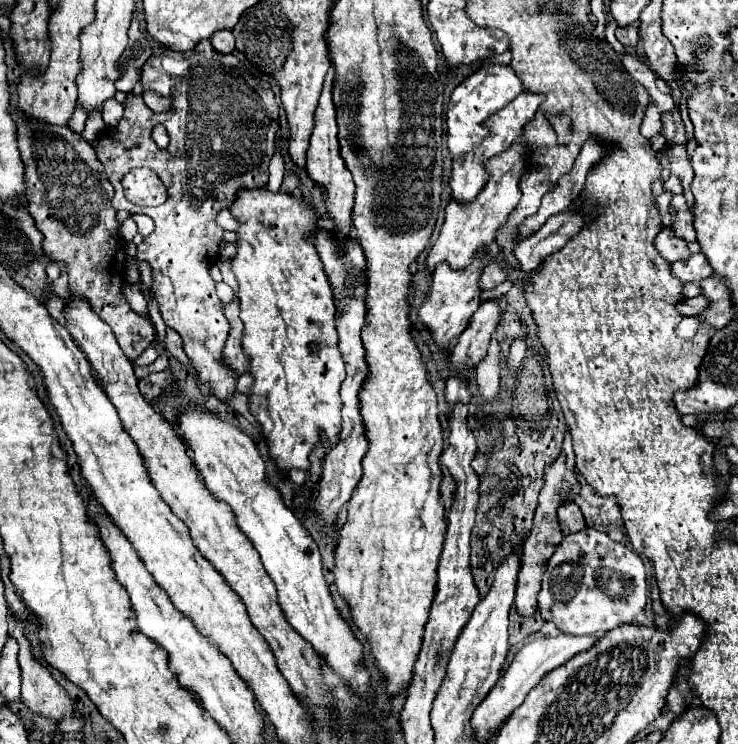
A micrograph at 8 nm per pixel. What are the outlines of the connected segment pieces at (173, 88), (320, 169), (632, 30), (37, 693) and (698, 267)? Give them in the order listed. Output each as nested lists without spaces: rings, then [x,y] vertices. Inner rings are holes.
[[[202,40],[196,48],[192,48],[192,52],[172,52],[170,48],[164,48],[162,54],[150,56],[148,62],[142,66],[140,84],[144,90],[152,90],[162,98],[170,98],[170,110],[156,114],[144,104],[142,96],[128,94],[124,102],[124,116],[120,118],[116,128],[108,128],[106,138],[96,138],[92,144],[108,174],[108,180],[116,190],[112,206],[116,210],[128,210],[130,214],[148,214],[156,224],[154,232],[146,236],[144,242],[138,246],[136,258],[146,260],[152,266],[152,294],[158,302],[166,326],[174,328],[182,336],[184,350],[190,362],[196,366],[200,378],[210,382],[218,398],[226,398],[234,392],[236,376],[220,362],[220,352],[228,338],[230,324],[216,296],[214,280],[208,274],[210,266],[218,260],[218,244],[224,234],[214,218],[222,208],[234,202],[240,188],[260,188],[268,182],[268,162],[274,154],[274,142],[278,134],[278,104],[274,100],[274,92],[268,80],[250,74],[242,68],[240,62],[232,62],[230,56],[216,52],[210,46],[210,40]],[[156,124],[162,124],[168,132],[170,144],[166,148],[160,148],[152,140],[152,128]],[[138,166],[148,166],[160,176],[162,184],[168,190],[168,200],[162,206],[132,208],[132,202],[126,200],[120,180],[128,170]]]
[[[330,70],[326,74],[320,102],[318,102],[318,108],[314,114],[314,130],[312,130],[310,146],[306,152],[306,170],[310,172],[312,180],[316,180],[328,194],[326,208],[338,226],[336,234],[348,236],[350,234],[350,212],[352,212],[352,202],[354,202],[354,180],[352,180],[352,174],[348,172],[348,168],[340,156],[340,148],[338,148],[338,140],[336,140],[338,126],[336,126],[336,110],[332,104],[332,74],[334,74],[334,70]]]
[[[634,22],[634,24],[630,24],[628,28],[618,28],[618,30],[616,30],[616,38],[618,38],[624,46],[636,48],[636,46],[638,46],[638,40],[640,40],[640,36],[638,36],[638,24]]]
[[[10,614],[12,616],[12,622],[14,622],[14,630],[12,630],[12,636],[16,636],[16,642],[20,644],[20,654],[18,654],[18,662],[20,662],[20,668],[22,668],[22,704],[42,716],[42,718],[50,718],[54,720],[56,724],[60,724],[64,718],[72,718],[74,716],[74,702],[72,698],[68,696],[68,692],[52,678],[52,674],[42,666],[38,664],[38,660],[32,656],[32,648],[30,648],[30,642],[28,638],[24,636],[24,622],[16,616],[16,614]]]
[[[698,252],[692,254],[688,260],[674,262],[672,274],[682,282],[700,282],[712,274],[712,268],[708,266],[708,260],[702,256],[702,252]]]

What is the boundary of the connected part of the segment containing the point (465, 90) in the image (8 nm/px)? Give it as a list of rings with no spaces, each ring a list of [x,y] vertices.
[[[488,66],[476,70],[472,76],[468,76],[450,96],[448,104],[448,150],[454,160],[462,158],[472,150],[472,146],[480,144],[488,136],[488,128],[484,122],[496,114],[500,108],[510,104],[518,94],[522,92],[520,78],[512,72],[510,66]]]

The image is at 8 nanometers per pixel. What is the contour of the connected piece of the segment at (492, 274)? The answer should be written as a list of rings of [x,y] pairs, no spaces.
[[[490,262],[480,272],[480,288],[482,290],[492,290],[494,286],[498,286],[504,280],[506,280],[506,274],[502,272],[500,264],[496,264],[496,262]]]

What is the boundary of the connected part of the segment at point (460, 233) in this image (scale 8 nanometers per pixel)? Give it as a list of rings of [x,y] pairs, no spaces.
[[[518,138],[506,152],[502,152],[486,162],[486,170],[490,172],[490,180],[486,182],[486,186],[482,188],[482,192],[476,196],[476,200],[472,204],[460,206],[452,200],[446,206],[446,218],[444,218],[440,236],[434,242],[430,254],[426,256],[426,270],[430,274],[434,272],[436,264],[440,264],[440,262],[446,262],[450,268],[466,268],[468,264],[472,264],[472,260],[476,258],[478,252],[492,246],[496,230],[506,222],[508,214],[520,202],[518,180],[526,168],[524,152],[526,152],[526,144],[522,138]]]

